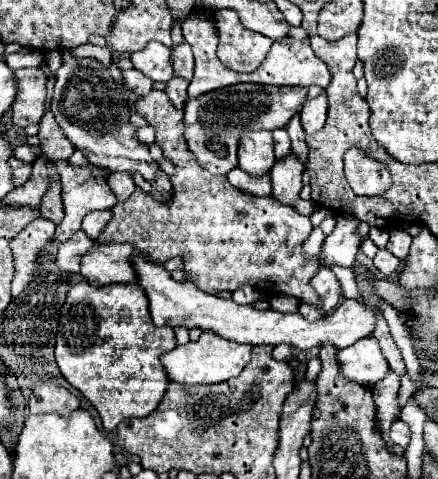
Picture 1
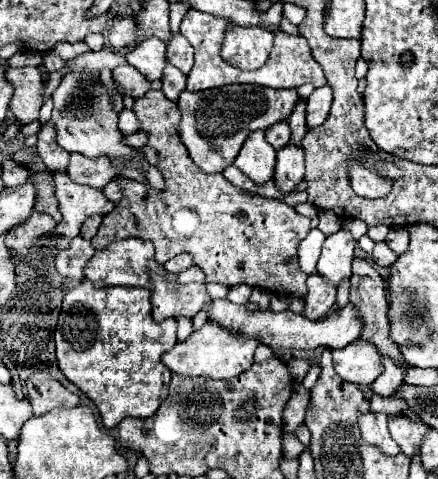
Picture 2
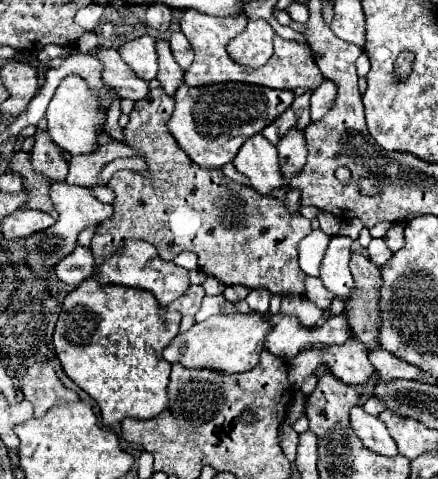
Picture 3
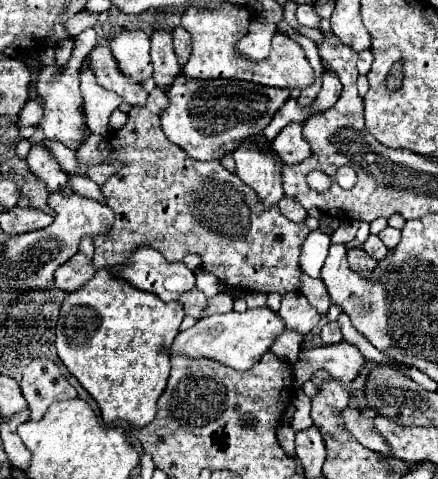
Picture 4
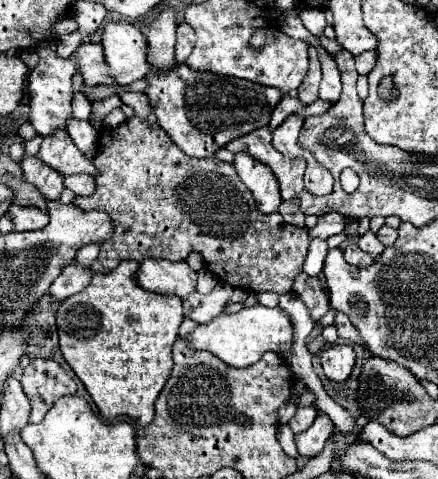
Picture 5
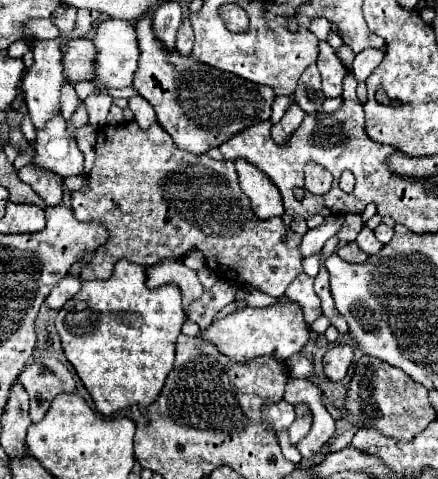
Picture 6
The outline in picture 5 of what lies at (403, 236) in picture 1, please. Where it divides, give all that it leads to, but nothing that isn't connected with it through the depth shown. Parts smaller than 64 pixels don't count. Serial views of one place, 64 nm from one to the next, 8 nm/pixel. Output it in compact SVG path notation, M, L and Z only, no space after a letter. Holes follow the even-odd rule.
M382 226L382 228L376 232L376 236L378 236L378 240L380 240L384 246L392 246L398 234L396 234L396 230L390 228L390 226Z

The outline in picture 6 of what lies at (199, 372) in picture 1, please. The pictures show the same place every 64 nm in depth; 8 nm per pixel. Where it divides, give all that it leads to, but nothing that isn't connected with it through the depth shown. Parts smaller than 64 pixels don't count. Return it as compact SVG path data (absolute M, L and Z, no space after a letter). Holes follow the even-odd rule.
M276 302L266 308L246 306L242 310L236 310L218 322L212 322L206 332L200 332L200 336L220 346L220 352L224 352L226 356L238 362L244 362L254 356L264 356L264 354L274 356L278 362L288 362L290 356L306 350L312 332L308 322L304 320L304 312L300 304Z

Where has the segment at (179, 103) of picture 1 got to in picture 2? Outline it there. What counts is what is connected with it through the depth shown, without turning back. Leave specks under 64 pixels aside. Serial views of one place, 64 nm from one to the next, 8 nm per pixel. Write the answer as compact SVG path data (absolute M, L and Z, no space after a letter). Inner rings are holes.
M166 60L166 68L164 68L164 76L162 76L162 92L172 100L176 102L178 100L178 94L186 88L186 76L176 70L168 60Z

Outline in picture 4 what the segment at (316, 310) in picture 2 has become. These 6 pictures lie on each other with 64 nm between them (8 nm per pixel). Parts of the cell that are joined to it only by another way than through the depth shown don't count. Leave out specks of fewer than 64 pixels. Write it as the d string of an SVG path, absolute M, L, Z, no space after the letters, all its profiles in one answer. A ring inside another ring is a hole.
M308 274L300 276L300 294L318 310L320 316L324 316L330 308L330 296L326 292L326 286L322 278L310 278Z

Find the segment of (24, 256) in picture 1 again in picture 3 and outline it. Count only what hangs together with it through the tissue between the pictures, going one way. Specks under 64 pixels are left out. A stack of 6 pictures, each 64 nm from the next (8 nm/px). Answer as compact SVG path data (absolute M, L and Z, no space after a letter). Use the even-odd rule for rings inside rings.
M20 208L2 220L2 234L8 240L20 240L20 238L28 238L34 232L50 228L52 224L54 218L48 216L46 212Z

